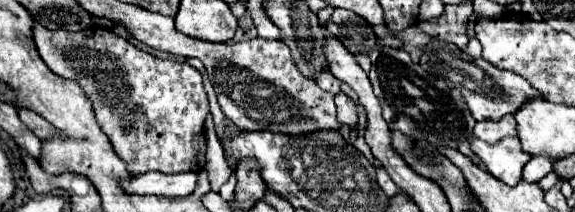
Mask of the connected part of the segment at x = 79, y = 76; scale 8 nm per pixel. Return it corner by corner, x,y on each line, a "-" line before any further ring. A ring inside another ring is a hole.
34,22
34,42
44,64
54,74
62,78
72,78
82,86
82,90
94,104
94,112
98,122
102,124
102,130
108,134
118,156
128,162
128,170
132,174
144,174
148,170
178,174
202,168
200,158
204,158
206,154
204,118
208,114
208,98
202,86
202,76
196,68
174,60
158,60
134,48
130,42
116,36
114,32
98,26
74,34
64,30
52,32
42,24

